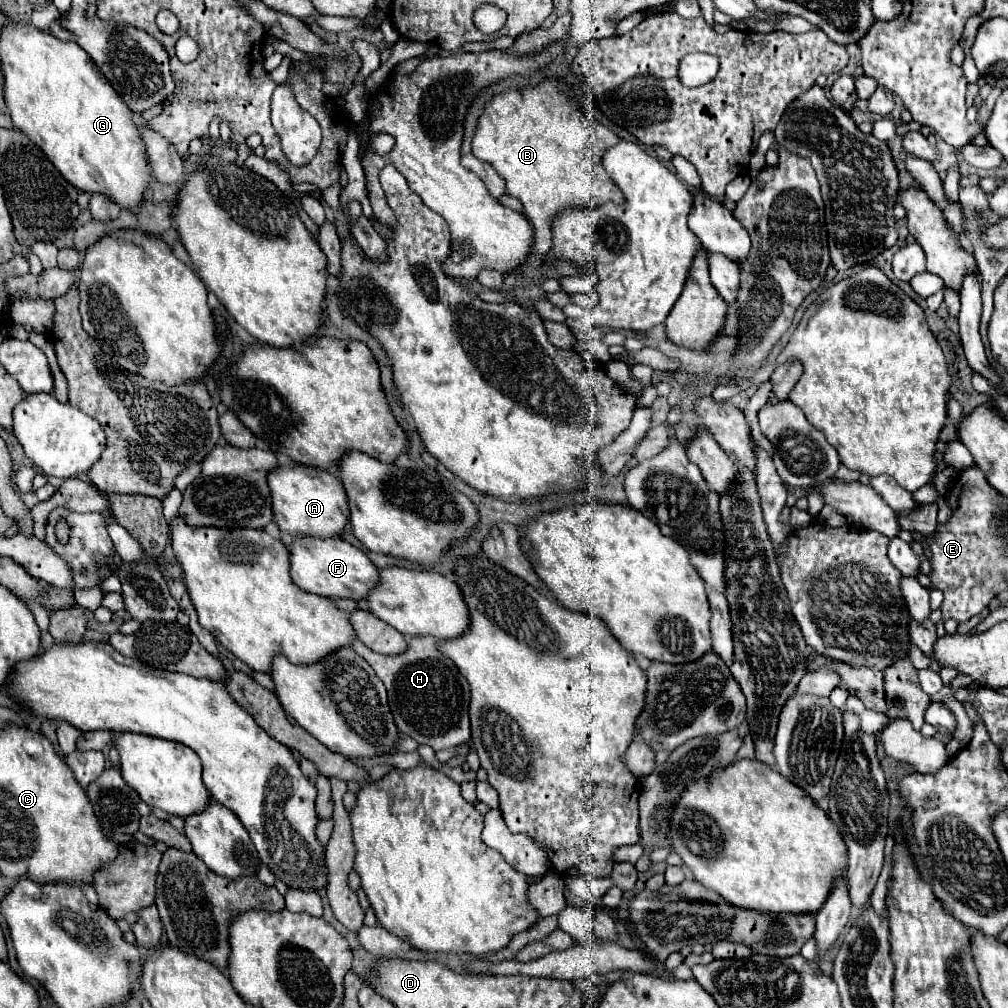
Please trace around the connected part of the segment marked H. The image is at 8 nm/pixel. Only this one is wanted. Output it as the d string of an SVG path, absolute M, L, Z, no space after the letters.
M412 637L408 651L400 655L382 655L354 639L352 648L364 657L388 689L388 703L394 721L402 735L412 737L416 743L426 743L434 751L452 749L458 743L470 741L470 687L460 675L458 667L438 649L434 637Z

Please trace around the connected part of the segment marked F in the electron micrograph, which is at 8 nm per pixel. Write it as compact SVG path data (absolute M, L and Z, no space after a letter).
M302 537L296 539L290 549L290 575L298 587L310 591L320 597L338 597L338 599L366 599L372 589L380 583L378 567L368 559L364 551L350 545L344 539L316 539L316 537Z

